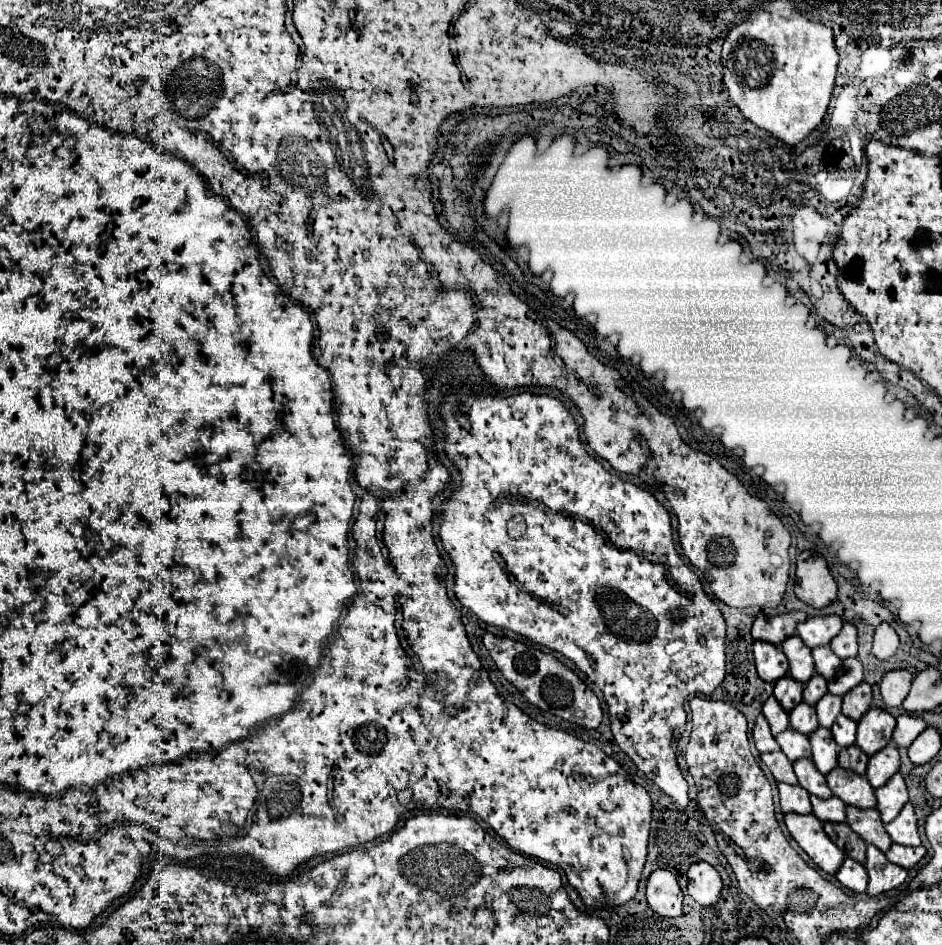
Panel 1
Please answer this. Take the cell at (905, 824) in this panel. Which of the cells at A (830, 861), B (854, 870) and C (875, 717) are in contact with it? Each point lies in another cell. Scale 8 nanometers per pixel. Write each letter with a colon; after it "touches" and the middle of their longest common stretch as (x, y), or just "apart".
A: apart
B: apart
C: apart

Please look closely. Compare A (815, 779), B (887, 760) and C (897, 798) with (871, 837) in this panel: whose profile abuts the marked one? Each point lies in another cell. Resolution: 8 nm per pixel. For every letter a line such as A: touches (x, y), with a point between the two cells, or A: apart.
A: apart
B: apart
C: touches (880, 815)

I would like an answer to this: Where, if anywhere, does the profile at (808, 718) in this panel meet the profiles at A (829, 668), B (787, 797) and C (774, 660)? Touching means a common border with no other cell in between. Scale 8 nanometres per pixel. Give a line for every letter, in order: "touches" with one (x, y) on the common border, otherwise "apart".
A: apart
B: apart
C: apart

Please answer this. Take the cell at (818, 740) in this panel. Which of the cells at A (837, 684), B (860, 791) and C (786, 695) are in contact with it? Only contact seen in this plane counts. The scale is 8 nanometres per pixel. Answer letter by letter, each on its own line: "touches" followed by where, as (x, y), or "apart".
A: apart
B: touches (831, 770)
C: apart

